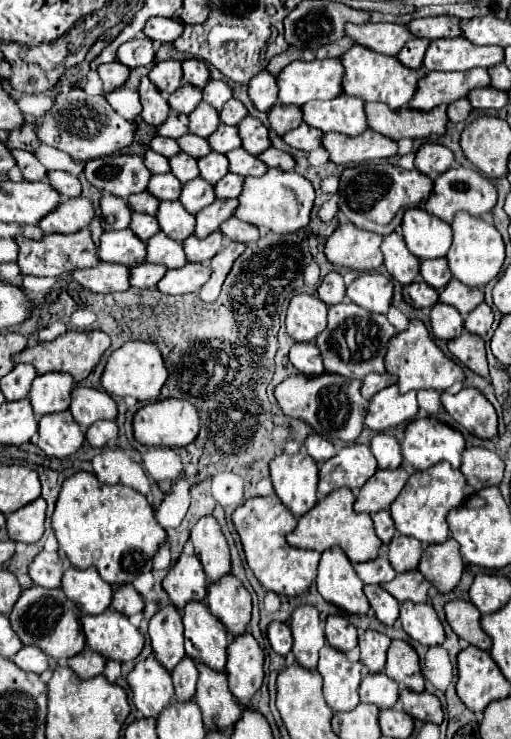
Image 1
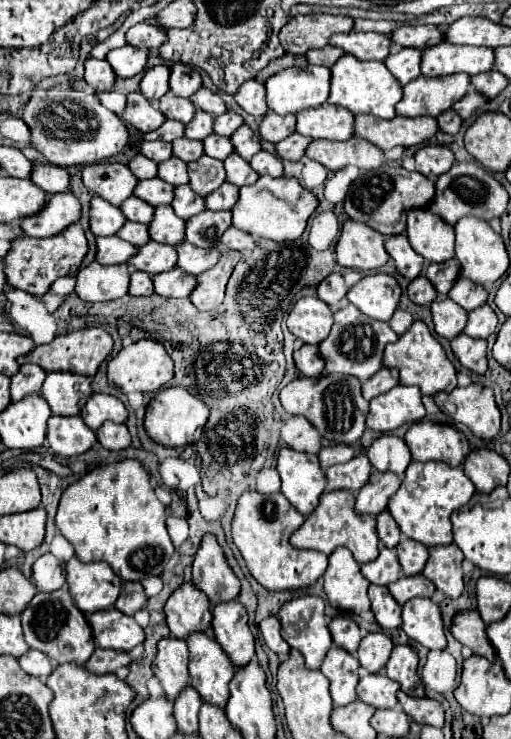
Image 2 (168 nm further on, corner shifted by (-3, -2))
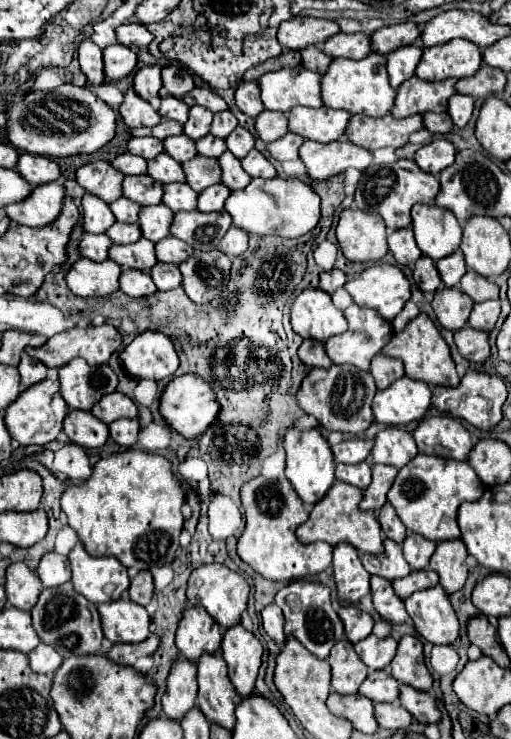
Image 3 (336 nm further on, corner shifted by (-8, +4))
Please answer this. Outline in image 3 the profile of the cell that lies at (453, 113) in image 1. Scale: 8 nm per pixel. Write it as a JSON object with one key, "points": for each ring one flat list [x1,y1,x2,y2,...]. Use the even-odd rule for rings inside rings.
{"points":[[448,112,442,114,424,114,424,126,434,134,448,134,454,130,454,122]]}

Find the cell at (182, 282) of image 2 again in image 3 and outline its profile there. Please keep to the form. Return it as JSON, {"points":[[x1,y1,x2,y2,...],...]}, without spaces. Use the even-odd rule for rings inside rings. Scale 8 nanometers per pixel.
{"points":[[158,262,150,270,150,276,152,276,158,290,174,290,174,288,180,288,180,284,182,284,182,274,180,274,178,266]]}

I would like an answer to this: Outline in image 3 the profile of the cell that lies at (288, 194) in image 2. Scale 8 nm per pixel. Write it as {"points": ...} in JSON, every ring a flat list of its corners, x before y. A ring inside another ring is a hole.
{"points":[[254,178,246,188,234,190,226,200,226,210,234,226,250,234,276,234,282,238,300,238,320,220,320,196,310,184,298,178]]}

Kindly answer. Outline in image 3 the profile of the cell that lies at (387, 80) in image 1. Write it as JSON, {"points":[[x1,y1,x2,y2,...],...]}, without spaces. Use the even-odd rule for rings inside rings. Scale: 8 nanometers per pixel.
{"points":[[368,54,362,60,334,58,328,72,322,78,322,100,328,108,342,108,352,114,364,114,372,118,386,116,394,106,396,90,388,82,386,74,386,56]]}

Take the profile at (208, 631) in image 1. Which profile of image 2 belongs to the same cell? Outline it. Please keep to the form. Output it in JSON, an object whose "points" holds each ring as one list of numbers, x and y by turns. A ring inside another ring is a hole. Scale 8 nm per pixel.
{"points":[[211,634,189,636,189,674,191,686,199,692,201,700,217,708,225,708,229,698,229,682,235,672,225,660,225,652,217,648,217,642]]}

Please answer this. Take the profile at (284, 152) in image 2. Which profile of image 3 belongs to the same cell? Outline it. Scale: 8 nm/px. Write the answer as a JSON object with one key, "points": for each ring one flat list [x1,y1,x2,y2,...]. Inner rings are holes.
{"points":[[286,134,286,136,278,138,276,142,270,142,268,150,280,162,282,160,298,160,300,158,298,148,302,146,302,142,304,142,304,138,298,138,298,134]]}

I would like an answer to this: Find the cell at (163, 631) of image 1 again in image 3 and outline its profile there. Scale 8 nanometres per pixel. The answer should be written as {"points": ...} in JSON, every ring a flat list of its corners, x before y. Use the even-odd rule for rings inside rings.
{"points":[[176,658,166,680,166,692,162,696,164,714,172,720,180,720,196,702,196,664,188,658]]}

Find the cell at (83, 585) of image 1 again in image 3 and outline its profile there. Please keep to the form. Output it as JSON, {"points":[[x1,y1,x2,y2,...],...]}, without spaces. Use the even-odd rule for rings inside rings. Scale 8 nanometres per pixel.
{"points":[[78,542,68,554,74,588,94,604,112,602,130,586,126,568,112,556,94,558]]}

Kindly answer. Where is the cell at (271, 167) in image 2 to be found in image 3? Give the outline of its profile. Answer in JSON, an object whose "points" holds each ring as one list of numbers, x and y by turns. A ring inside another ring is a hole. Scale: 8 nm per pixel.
{"points":[[256,148,242,160,242,166,252,178,256,178,256,176,274,178,276,176,276,168,272,166,272,162,262,152,258,152]]}

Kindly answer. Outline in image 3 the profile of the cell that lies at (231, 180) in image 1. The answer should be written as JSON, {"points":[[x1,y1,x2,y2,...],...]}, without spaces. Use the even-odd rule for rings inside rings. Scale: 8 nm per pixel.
{"points":[[214,184,214,186,206,188,204,192,200,192,198,210,200,212,218,212,224,208,224,202,230,194,232,194,232,190,226,190,226,186]]}

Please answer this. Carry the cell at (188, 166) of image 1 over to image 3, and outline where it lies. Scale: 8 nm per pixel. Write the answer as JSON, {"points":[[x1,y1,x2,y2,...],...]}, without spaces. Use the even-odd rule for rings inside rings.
{"points":[[166,152,148,160,148,174,162,184,186,180,186,176,182,174,182,164,176,162,174,158,170,158,170,154,166,154]]}

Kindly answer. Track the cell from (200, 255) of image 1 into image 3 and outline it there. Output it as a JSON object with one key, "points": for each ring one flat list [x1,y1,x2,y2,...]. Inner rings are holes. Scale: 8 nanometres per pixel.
{"points":[[168,236,156,244,156,256,160,262,172,262,172,264,182,264,186,258,194,254,194,248,174,236]]}

